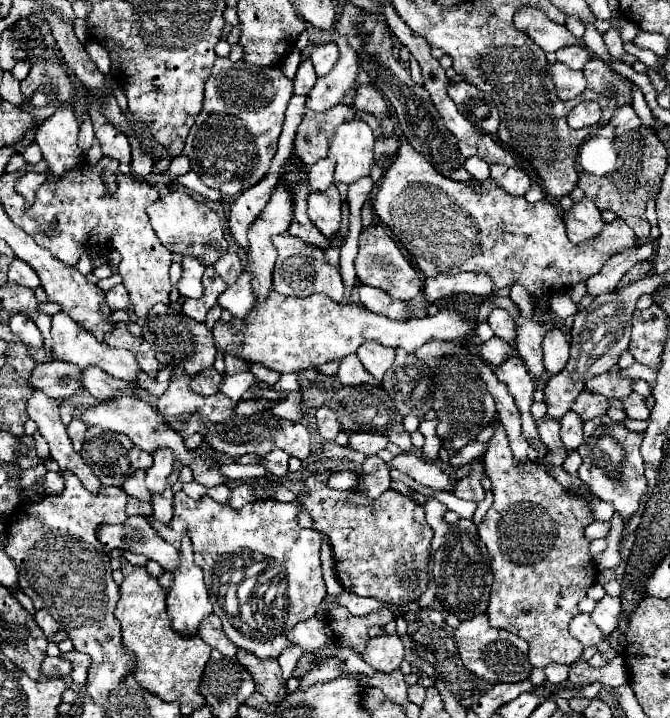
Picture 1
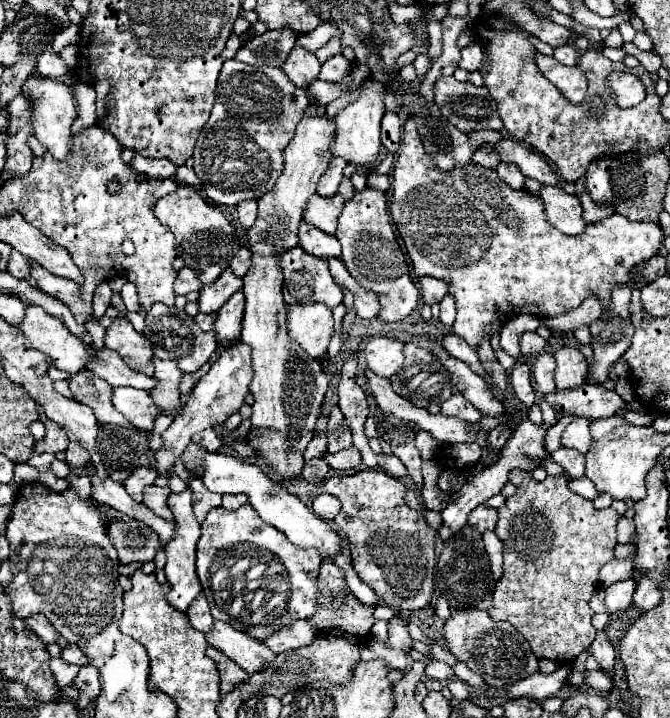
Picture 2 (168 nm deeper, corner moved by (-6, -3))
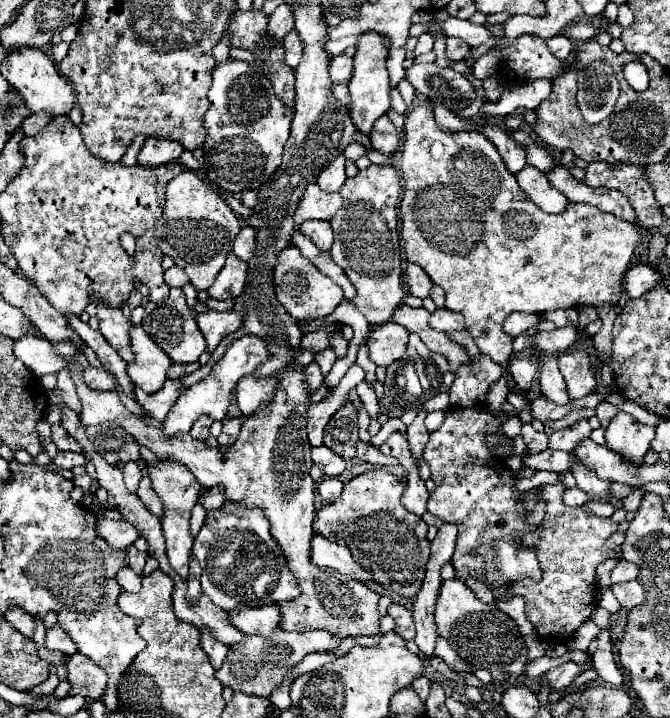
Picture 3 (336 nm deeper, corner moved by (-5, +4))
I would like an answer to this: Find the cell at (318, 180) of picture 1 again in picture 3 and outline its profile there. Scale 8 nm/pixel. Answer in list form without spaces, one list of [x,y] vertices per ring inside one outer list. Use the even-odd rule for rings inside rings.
[[[338,155],[318,177],[318,185],[322,191],[330,193],[330,191],[340,191],[340,185],[346,181],[346,173],[344,173],[344,155]]]

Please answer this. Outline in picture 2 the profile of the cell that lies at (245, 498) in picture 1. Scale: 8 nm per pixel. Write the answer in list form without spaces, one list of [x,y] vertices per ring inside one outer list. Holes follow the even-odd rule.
[[[223,494],[223,508],[227,510],[237,510],[241,504],[247,502],[247,496],[245,494]]]

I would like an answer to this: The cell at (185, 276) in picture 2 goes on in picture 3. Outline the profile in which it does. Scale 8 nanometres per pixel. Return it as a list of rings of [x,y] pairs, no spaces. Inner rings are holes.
[[[174,265],[174,267],[170,267],[170,269],[164,273],[164,281],[166,281],[168,287],[184,287],[184,285],[188,283],[188,277],[186,277],[186,273],[184,273],[182,267]]]

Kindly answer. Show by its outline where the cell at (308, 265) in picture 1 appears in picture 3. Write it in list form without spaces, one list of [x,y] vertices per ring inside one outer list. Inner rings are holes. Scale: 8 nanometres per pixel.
[[[290,245],[284,251],[280,251],[278,255],[278,263],[274,267],[274,289],[276,289],[276,297],[278,301],[286,307],[286,311],[300,321],[302,317],[314,317],[314,319],[322,319],[326,315],[330,315],[342,301],[344,301],[344,293],[342,289],[324,273],[318,271],[318,267],[314,263],[310,263],[300,251],[298,247]]]

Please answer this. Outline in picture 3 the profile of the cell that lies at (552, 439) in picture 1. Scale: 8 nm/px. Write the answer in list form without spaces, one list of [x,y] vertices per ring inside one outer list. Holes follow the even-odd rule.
[[[576,459],[576,463],[572,465],[572,475],[576,477],[576,487],[586,491],[594,501],[608,501],[608,493],[610,493],[610,485],[608,481],[602,481],[594,469],[590,469],[588,465],[584,465],[580,459]]]

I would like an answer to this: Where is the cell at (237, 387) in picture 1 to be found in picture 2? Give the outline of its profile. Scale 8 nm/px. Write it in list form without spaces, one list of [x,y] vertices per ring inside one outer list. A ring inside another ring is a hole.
[[[241,340],[235,342],[231,348],[227,348],[219,360],[211,366],[211,370],[195,384],[193,392],[189,392],[181,412],[175,416],[175,420],[165,432],[163,432],[163,448],[155,452],[157,458],[157,470],[161,474],[169,474],[173,468],[173,462],[177,456],[181,456],[185,448],[191,443],[194,433],[213,428],[215,424],[225,422],[231,414],[239,412],[243,406],[243,398],[249,392],[249,384],[253,380],[253,368],[251,368],[251,348],[243,344]]]

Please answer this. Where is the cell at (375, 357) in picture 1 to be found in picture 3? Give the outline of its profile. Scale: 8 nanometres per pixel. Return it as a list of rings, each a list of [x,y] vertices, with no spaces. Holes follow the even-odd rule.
[[[384,323],[374,327],[364,343],[376,365],[390,367],[394,361],[402,359],[408,343],[408,331],[398,323]]]

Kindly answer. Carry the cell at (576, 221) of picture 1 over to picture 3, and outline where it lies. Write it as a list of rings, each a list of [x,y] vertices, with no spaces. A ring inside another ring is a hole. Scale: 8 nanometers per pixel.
[[[524,167],[518,175],[518,185],[524,189],[524,193],[544,211],[560,215],[568,207],[568,199],[546,181],[546,175],[536,167]]]

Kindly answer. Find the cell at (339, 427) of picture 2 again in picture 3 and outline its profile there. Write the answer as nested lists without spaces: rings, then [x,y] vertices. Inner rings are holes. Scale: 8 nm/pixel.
[[[346,403],[334,413],[334,417],[328,421],[324,429],[324,445],[344,459],[352,459],[356,455],[354,447],[358,441],[356,415],[358,409],[352,403]]]

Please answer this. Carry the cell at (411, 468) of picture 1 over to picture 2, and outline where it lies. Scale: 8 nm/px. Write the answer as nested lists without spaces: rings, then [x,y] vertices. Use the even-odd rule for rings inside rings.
[[[377,454],[377,466],[383,470],[383,472],[387,472],[387,474],[391,474],[391,476],[395,476],[395,478],[403,478],[405,474],[407,474],[407,470],[405,470],[405,466],[403,466],[403,462],[399,460],[399,458],[395,458],[395,456],[387,456],[387,454]]]

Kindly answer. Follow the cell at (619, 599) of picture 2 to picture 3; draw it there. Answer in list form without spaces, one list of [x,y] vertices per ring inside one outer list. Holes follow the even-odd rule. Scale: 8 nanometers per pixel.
[[[620,561],[614,569],[612,569],[612,583],[626,583],[626,581],[632,581],[632,579],[638,579],[638,567],[634,563],[628,563],[628,561]]]

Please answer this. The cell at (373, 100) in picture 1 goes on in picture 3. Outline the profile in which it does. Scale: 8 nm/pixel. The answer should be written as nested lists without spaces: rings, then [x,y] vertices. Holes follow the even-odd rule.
[[[382,115],[374,123],[374,133],[370,133],[370,143],[376,151],[380,151],[384,155],[396,153],[396,149],[400,145],[400,133],[396,131],[396,127],[388,115]]]

